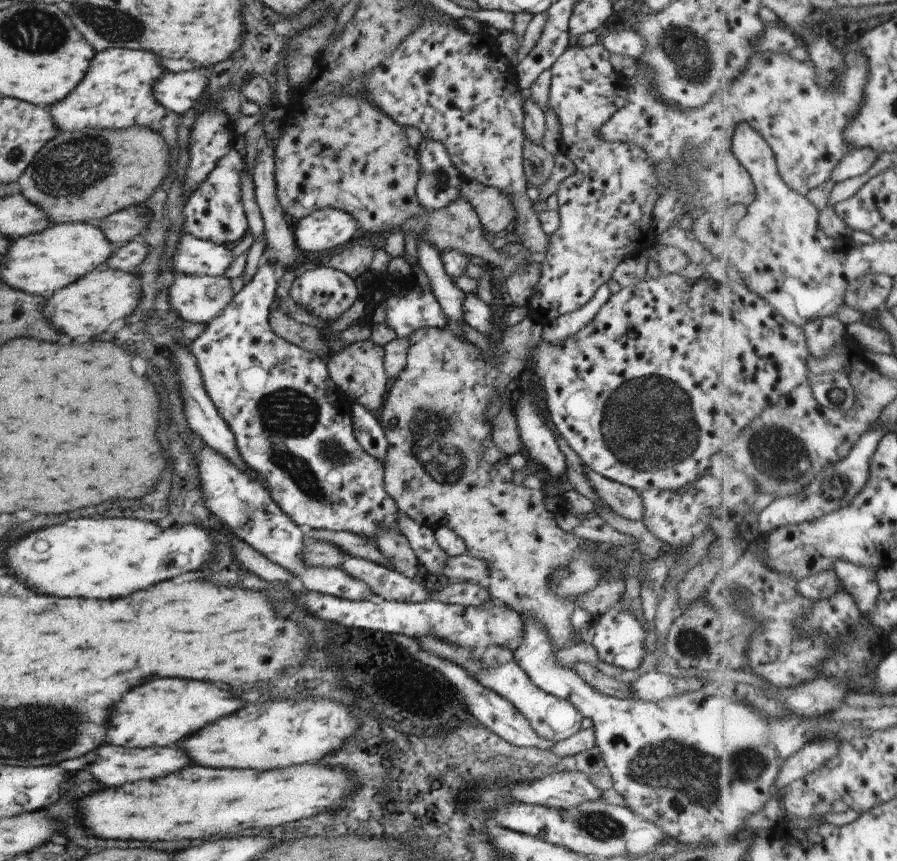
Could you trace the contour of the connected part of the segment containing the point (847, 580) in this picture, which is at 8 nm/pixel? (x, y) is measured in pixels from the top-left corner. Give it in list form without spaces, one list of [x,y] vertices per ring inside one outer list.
[[[838,561],[834,570],[837,572],[843,590],[851,593],[863,613],[870,615],[878,608],[880,586],[876,583],[877,567],[859,566],[847,561]]]

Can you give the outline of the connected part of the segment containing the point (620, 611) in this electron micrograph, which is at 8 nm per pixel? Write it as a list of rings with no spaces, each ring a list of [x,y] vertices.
[[[619,600],[610,609],[595,612],[593,617],[593,638],[591,644],[596,650],[599,660],[617,666],[622,670],[636,670],[645,658],[643,650],[643,640],[645,638],[645,629],[639,625],[635,616],[626,605]]]

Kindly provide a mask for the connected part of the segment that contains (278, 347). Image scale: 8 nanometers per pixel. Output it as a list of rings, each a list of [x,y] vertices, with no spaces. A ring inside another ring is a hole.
[[[261,261],[259,263],[257,273],[255,274],[255,276],[253,276],[253,279],[250,282],[247,282],[247,284],[243,285],[243,287],[239,292],[233,294],[233,296],[228,300],[228,305],[224,306],[222,308],[222,311],[217,316],[215,316],[215,318],[212,318],[211,320],[208,320],[206,323],[204,323],[203,331],[189,343],[188,349],[190,350],[190,353],[194,356],[194,360],[196,361],[196,365],[200,374],[200,379],[202,380],[202,385],[206,390],[207,396],[211,399],[211,402],[215,405],[216,411],[219,413],[219,416],[223,419],[223,422],[227,425],[227,428],[231,431],[231,434],[233,434],[234,443],[237,452],[239,453],[239,456],[242,458],[243,464],[245,464],[245,466],[247,466],[247,468],[249,468],[249,470],[251,470],[253,473],[256,473],[259,477],[262,477],[264,479],[263,484],[269,491],[270,497],[273,499],[273,502],[275,502],[275,504],[291,520],[293,520],[295,524],[298,524],[304,530],[325,529],[330,531],[349,531],[350,533],[355,533],[356,535],[364,536],[366,539],[369,539],[374,542],[373,538],[376,536],[376,531],[380,527],[382,527],[383,529],[397,530],[398,518],[401,517],[402,514],[398,510],[395,501],[385,492],[382,477],[384,471],[383,465],[376,458],[373,458],[373,456],[369,456],[369,454],[367,454],[367,452],[365,452],[365,450],[363,450],[363,448],[360,447],[360,444],[357,442],[357,439],[353,434],[353,427],[351,424],[350,413],[347,410],[347,407],[339,408],[339,396],[337,396],[337,387],[334,386],[334,382],[330,379],[329,373],[327,372],[326,369],[326,364],[315,353],[300,349],[298,346],[295,346],[294,344],[291,344],[290,342],[287,342],[282,338],[279,338],[269,328],[268,318],[271,311],[269,305],[271,304],[271,302],[273,302],[273,294],[275,292],[275,288],[277,287],[278,283],[278,275],[279,270],[276,266],[271,265],[269,262]]]

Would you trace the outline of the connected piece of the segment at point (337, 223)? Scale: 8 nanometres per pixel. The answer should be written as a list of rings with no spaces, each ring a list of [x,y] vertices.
[[[327,207],[310,212],[300,218],[292,232],[294,244],[300,253],[331,250],[336,244],[343,244],[357,229],[350,214]]]

